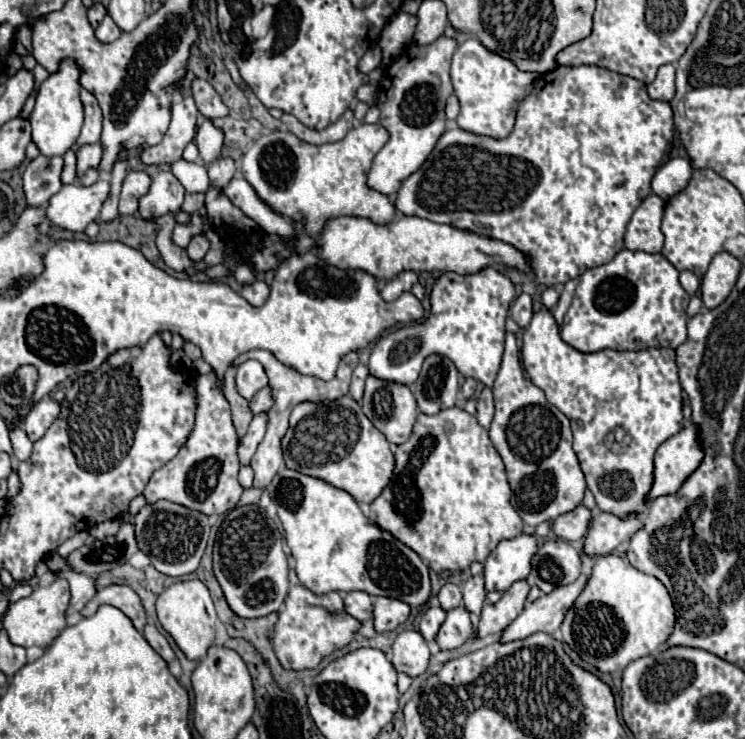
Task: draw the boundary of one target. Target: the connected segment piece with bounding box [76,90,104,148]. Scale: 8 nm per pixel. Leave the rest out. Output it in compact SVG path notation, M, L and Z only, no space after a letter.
M82 90L82 102L84 102L84 126L82 132L76 140L76 146L86 146L86 144L98 144L100 142L100 132L102 132L102 108L96 100L96 96L88 90Z

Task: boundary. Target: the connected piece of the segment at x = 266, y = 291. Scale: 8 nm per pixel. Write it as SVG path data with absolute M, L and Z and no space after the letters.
M254 282L250 286L244 286L240 296L246 298L252 306L262 306L270 296L270 288L264 282Z

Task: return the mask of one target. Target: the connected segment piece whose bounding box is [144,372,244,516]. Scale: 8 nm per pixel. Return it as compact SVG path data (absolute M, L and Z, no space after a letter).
M206 374L196 378L198 390L198 410L196 410L196 426L190 434L186 446L172 458L166 466L156 470L144 490L146 504L154 504L158 500L170 500L182 504L190 510L198 510L202 514L224 514L236 508L242 486L238 484L238 436L232 426L230 404L224 394L216 388L216 374Z

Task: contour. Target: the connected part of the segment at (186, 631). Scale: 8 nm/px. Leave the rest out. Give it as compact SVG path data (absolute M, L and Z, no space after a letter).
M184 580L178 584L172 584L170 588L166 588L156 602L156 612L158 612L158 620L162 624L162 628L174 638L174 642L178 644L178 648L186 654L186 658L190 660L200 660L206 656L208 646L214 644L214 636L216 636L216 608L214 602L210 598L208 588L204 586L204 582L198 580Z

